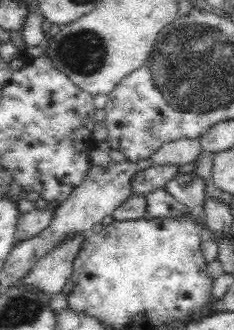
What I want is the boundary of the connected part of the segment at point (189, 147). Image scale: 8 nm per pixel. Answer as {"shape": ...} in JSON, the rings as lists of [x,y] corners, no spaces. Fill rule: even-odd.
{"shape":[[[182,138],[162,144],[149,158],[156,166],[180,166],[196,161],[201,150],[200,138]]]}

